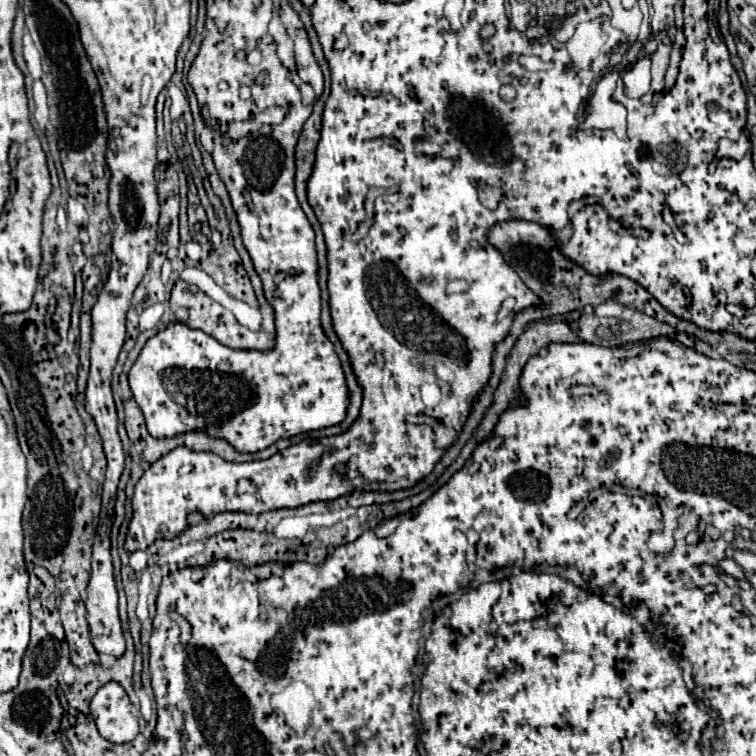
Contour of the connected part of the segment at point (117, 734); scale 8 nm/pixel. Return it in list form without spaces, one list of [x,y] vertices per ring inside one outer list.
[[[107,682],[97,690],[91,700],[91,712],[95,710],[95,724],[103,738],[109,742],[129,742],[137,736],[137,714],[129,702],[129,696],[117,682]]]

